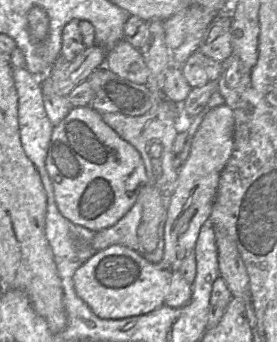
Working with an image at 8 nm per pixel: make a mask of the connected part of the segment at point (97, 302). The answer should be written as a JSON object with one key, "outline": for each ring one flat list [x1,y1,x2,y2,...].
{"outline":[[224,103,211,109,195,133,190,155,178,169,176,187,164,227,164,254,158,263,147,261,137,251,112,245,96,251,74,273,76,294,101,319,124,319,147,314,164,305,172,275,183,259,194,252,201,227,210,219,221,173,231,157,234,142,234,115]]}

